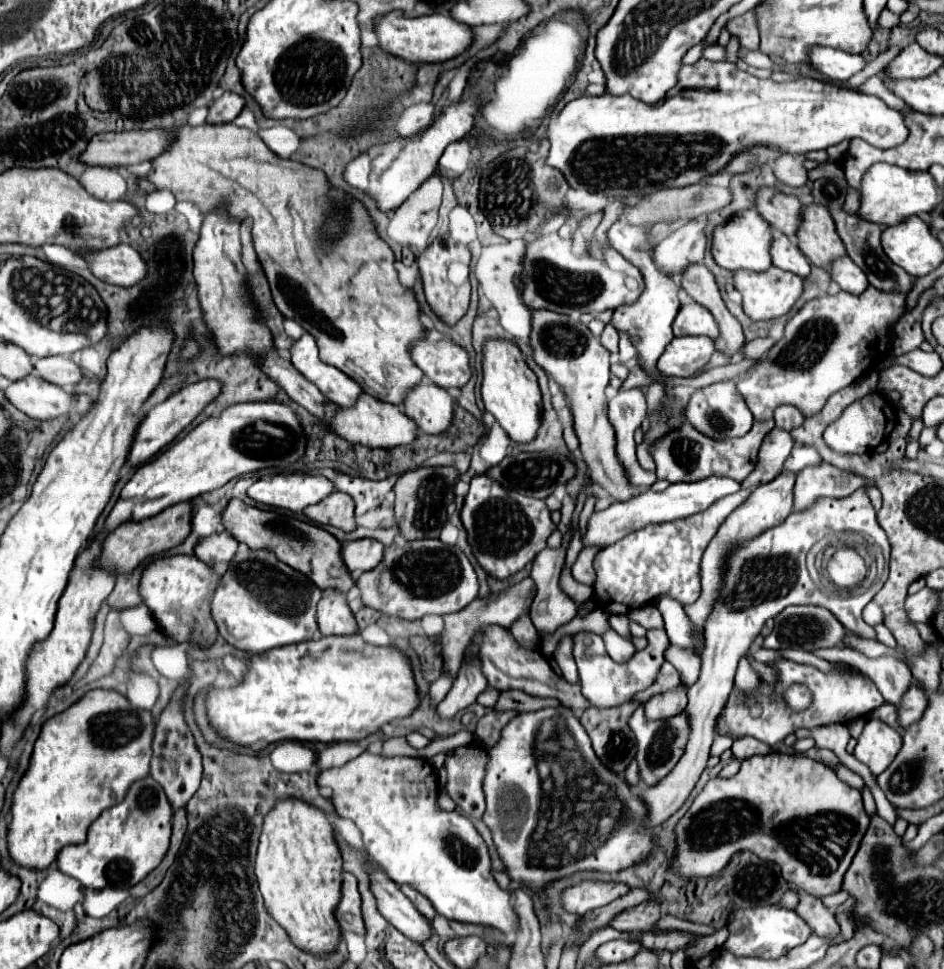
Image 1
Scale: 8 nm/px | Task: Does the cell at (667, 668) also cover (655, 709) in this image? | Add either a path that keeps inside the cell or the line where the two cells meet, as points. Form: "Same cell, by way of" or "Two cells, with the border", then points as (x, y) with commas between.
Two cells, with the border (643, 704), (650, 697), (670, 691), (670, 689), (676, 689), (676, 687), (683, 684)

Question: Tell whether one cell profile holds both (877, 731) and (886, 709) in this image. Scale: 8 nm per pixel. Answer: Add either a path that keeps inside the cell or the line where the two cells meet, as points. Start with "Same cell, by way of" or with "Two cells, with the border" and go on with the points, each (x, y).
Two cells, with the border (869, 718), (879, 719), (880, 721), (886, 723), (886, 725), (896, 728), (901, 734), (903, 734)

